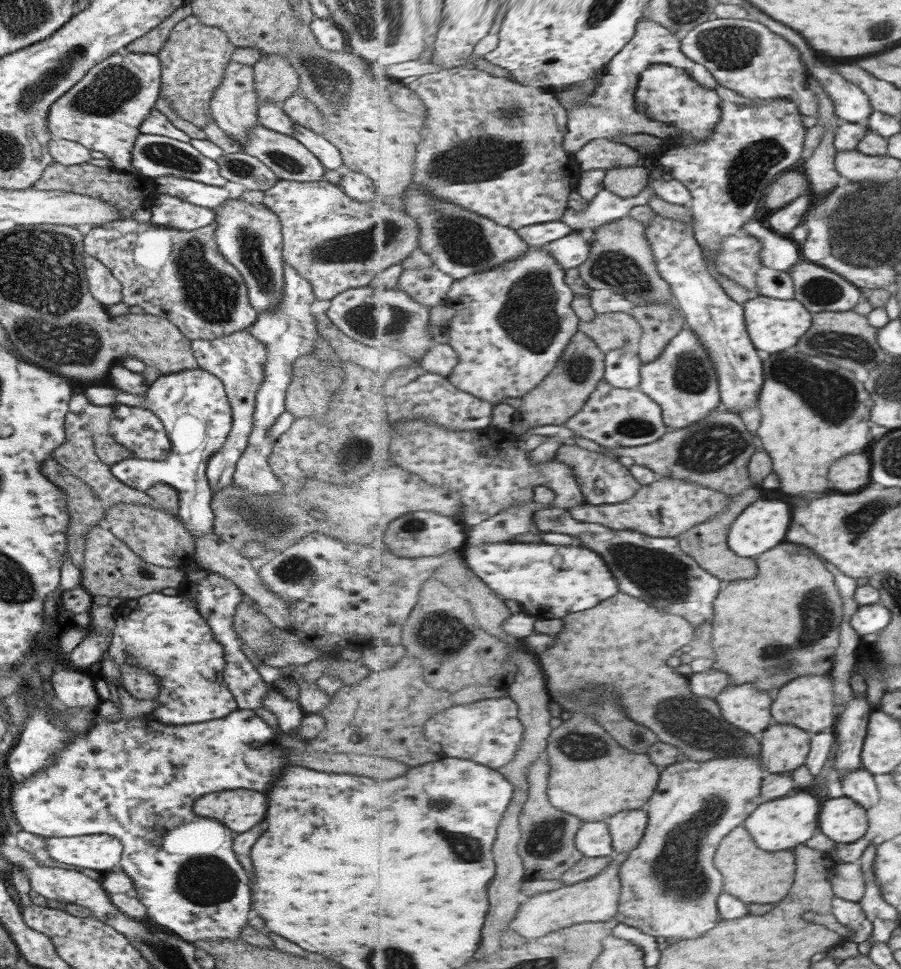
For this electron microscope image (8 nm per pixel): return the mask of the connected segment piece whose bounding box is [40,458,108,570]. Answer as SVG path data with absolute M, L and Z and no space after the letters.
M52 458L42 460L40 472L47 480L51 481L51 484L62 490L66 496L66 511L68 514L66 551L71 558L72 564L81 570L83 568L82 560L85 542L83 536L85 536L90 526L103 524L104 512L108 505L99 500L81 479L73 476L66 468L57 464Z

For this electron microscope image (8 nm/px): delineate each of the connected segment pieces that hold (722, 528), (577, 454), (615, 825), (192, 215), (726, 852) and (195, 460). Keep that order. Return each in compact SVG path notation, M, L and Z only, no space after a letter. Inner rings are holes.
M753 486L741 494L733 495L732 503L727 507L725 512L714 516L711 520L701 523L690 531L684 532L682 536L679 536L682 549L693 558L696 558L697 562L705 570L708 570L711 574L715 574L721 580L735 580L737 572L739 572L739 578L751 578L751 570L757 570L757 566L753 566L753 564L749 566L747 558L741 558L734 550L729 550L730 546L727 544L727 534L730 533L732 524L743 510L749 508L751 504L761 500L761 498L763 498L763 492L761 492L761 487L759 486ZM717 536L719 536L721 544L715 540Z
M563 441L558 444L556 459L566 461L571 468L574 468L574 474L579 478L579 484L583 484L583 494L587 496L587 502L591 502L591 504L622 503L633 498L642 487L642 484L633 476L630 467L623 466L617 459L603 456L593 450L586 450L572 442Z
M646 808L625 810L607 819L617 852L631 852L639 846L650 822Z
M167 194L156 195L148 206L150 223L177 230L191 230L207 226L214 221L214 210L184 202Z
M743 826L735 828L735 832L731 832L727 840L723 840L719 852L715 854L714 862L725 876L725 892L731 892L743 902L779 902L791 892L791 886L796 882L797 864L794 851L765 852L755 844L753 836Z
M197 368L159 375L147 388L147 392L143 397L127 394L123 391L118 393L115 396L115 403L148 409L159 418L170 442L170 451L163 460L136 459L133 456L120 460L110 466L110 473L119 482L143 492L150 491L159 483L174 488L178 494L178 512L176 516L178 516L178 520L182 522L195 543L196 538L212 532L212 526L214 525L214 516L210 507L212 492L204 475L206 462L214 452L221 448L232 423L230 406L222 382L216 376Z

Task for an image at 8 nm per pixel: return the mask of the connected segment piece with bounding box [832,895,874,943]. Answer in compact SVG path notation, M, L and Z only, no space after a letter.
M834 896L832 910L837 921L852 932L852 942L865 942L873 938L874 924L869 920L860 902L850 901Z

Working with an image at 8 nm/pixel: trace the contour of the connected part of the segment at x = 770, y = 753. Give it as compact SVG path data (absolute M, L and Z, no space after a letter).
M773 724L760 735L761 764L767 774L791 773L806 764L813 734L792 724Z

